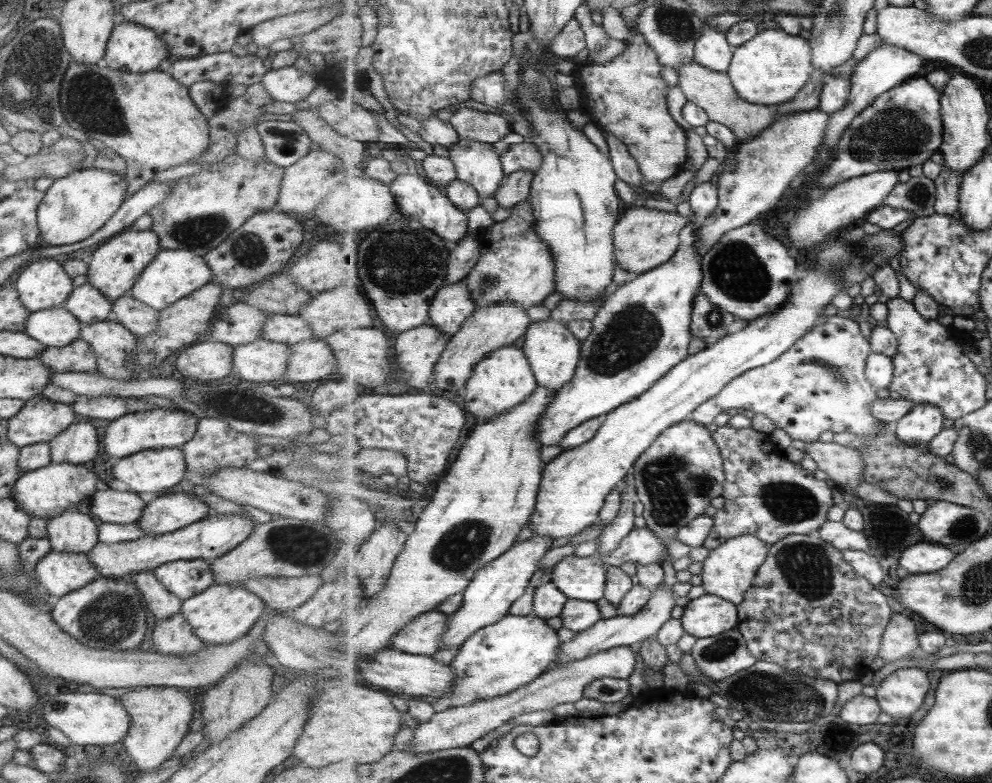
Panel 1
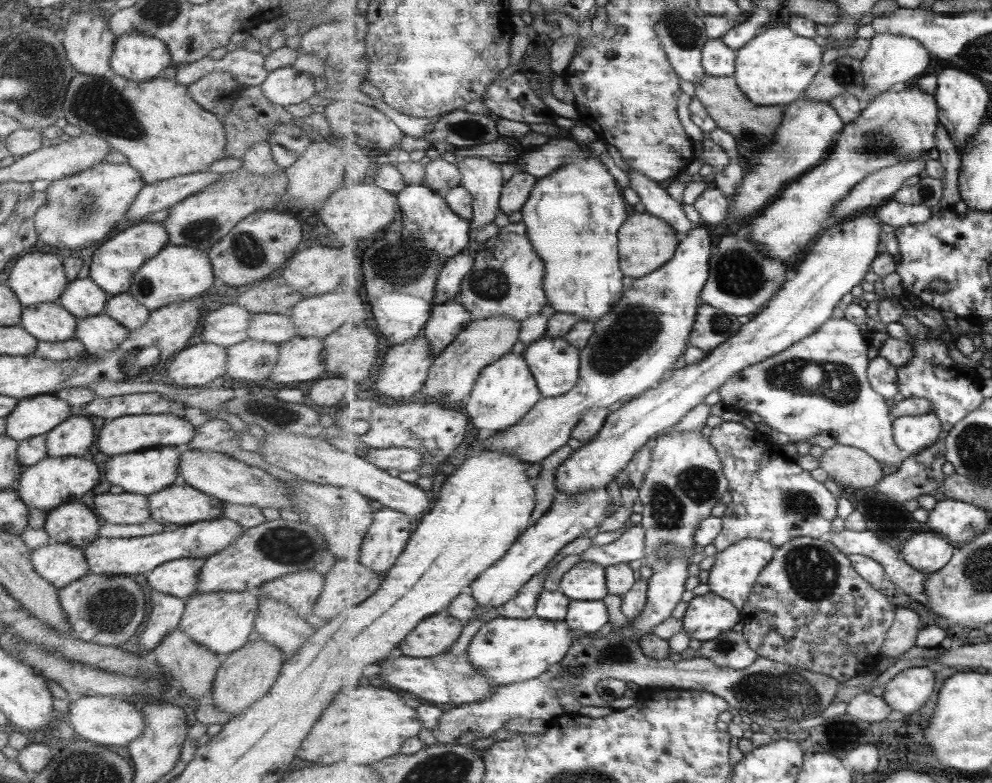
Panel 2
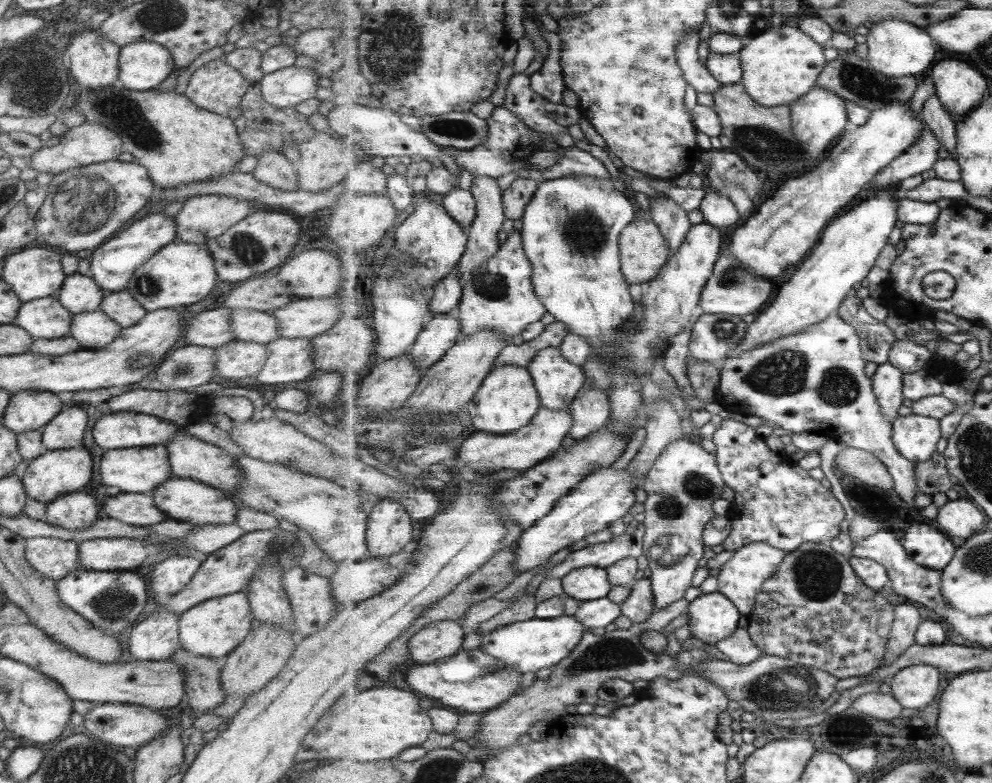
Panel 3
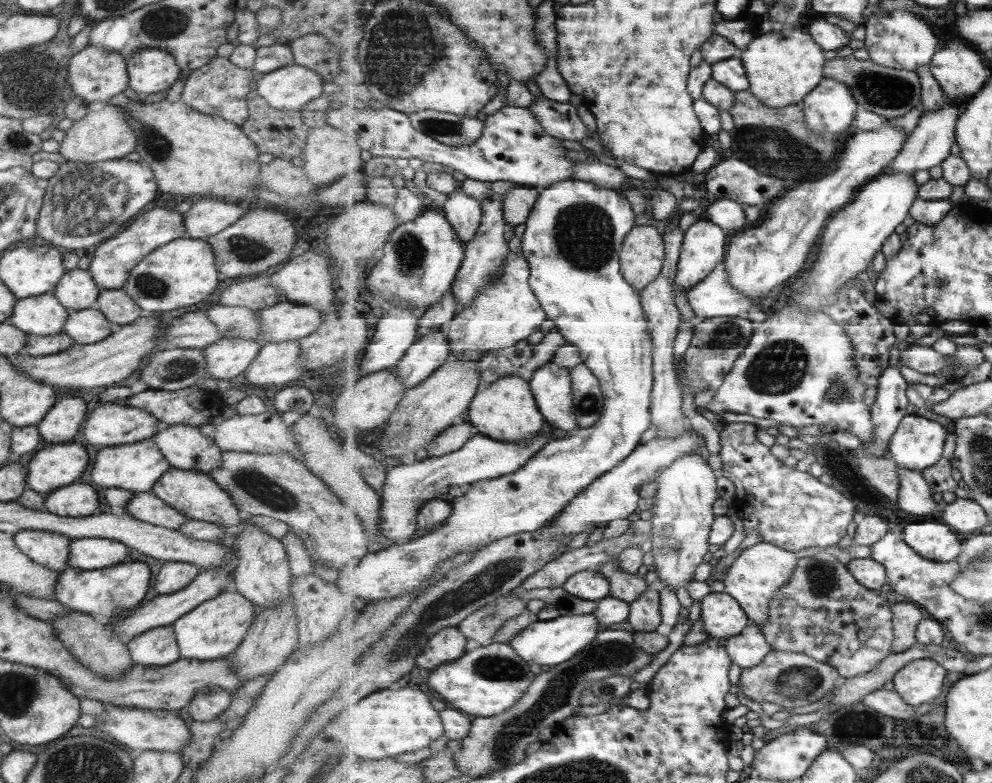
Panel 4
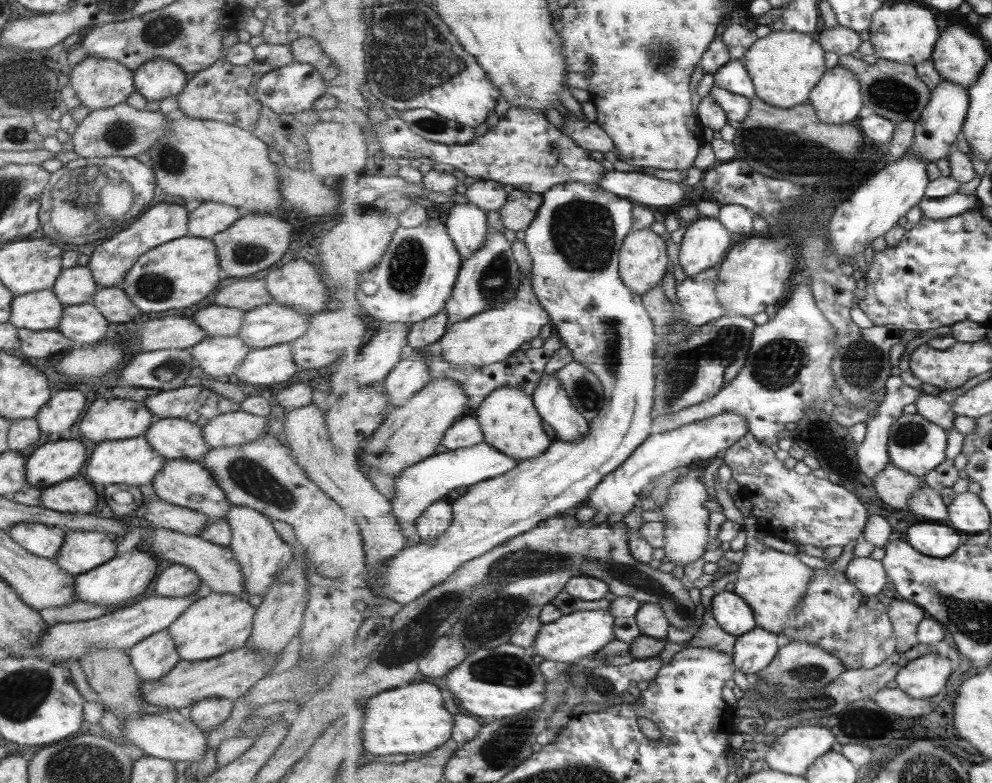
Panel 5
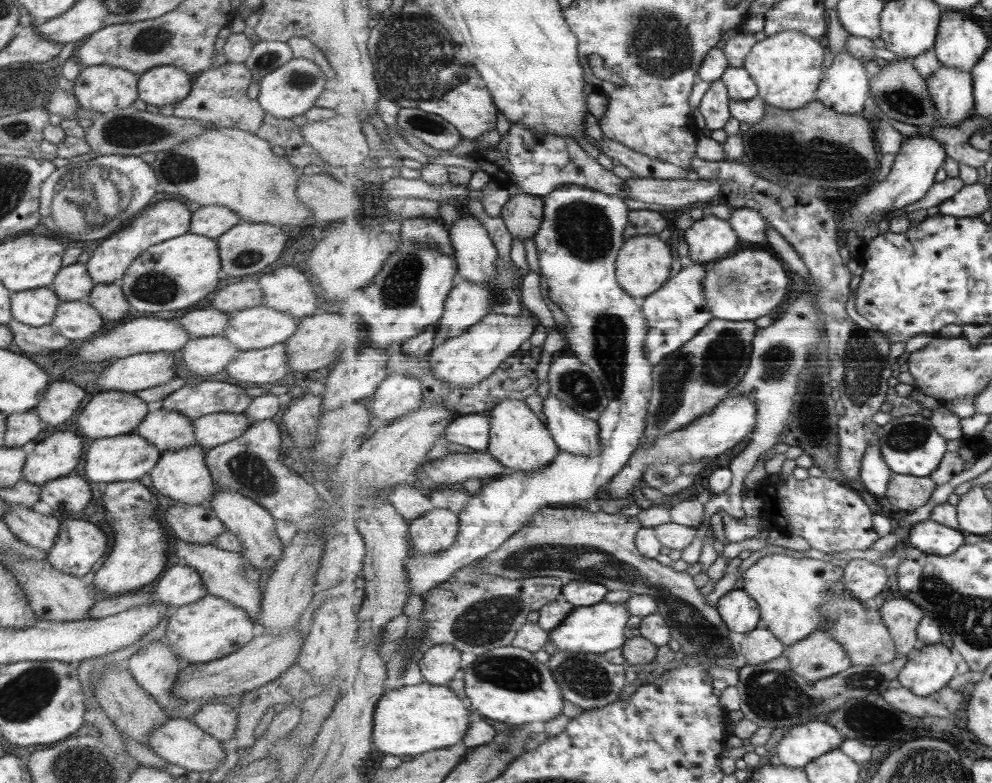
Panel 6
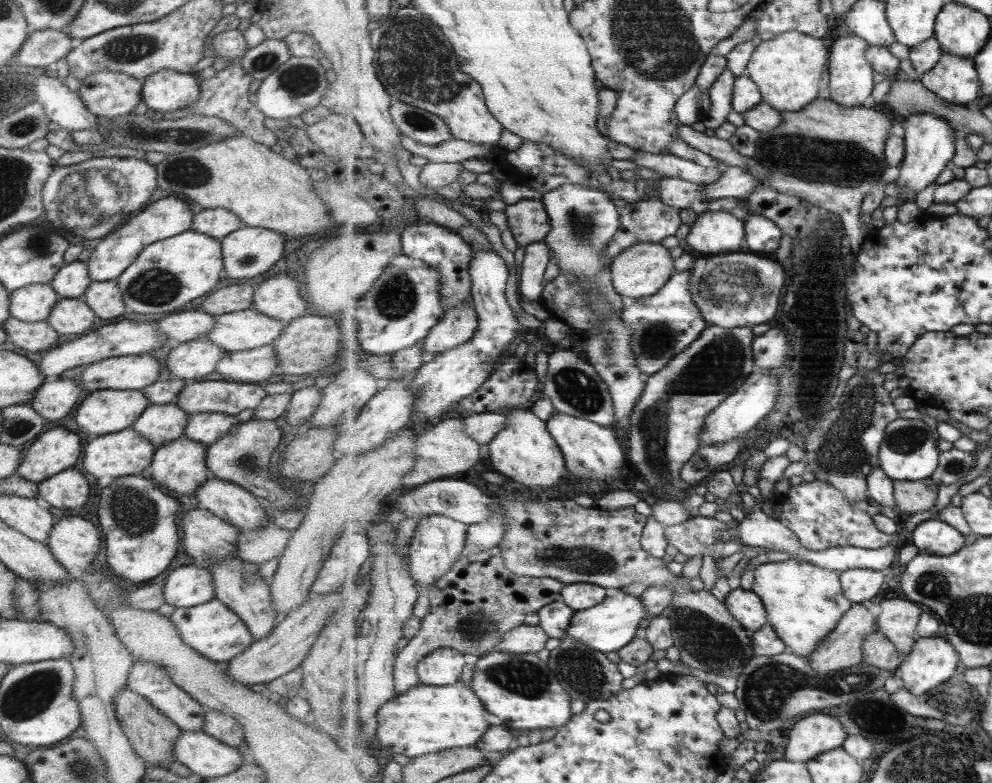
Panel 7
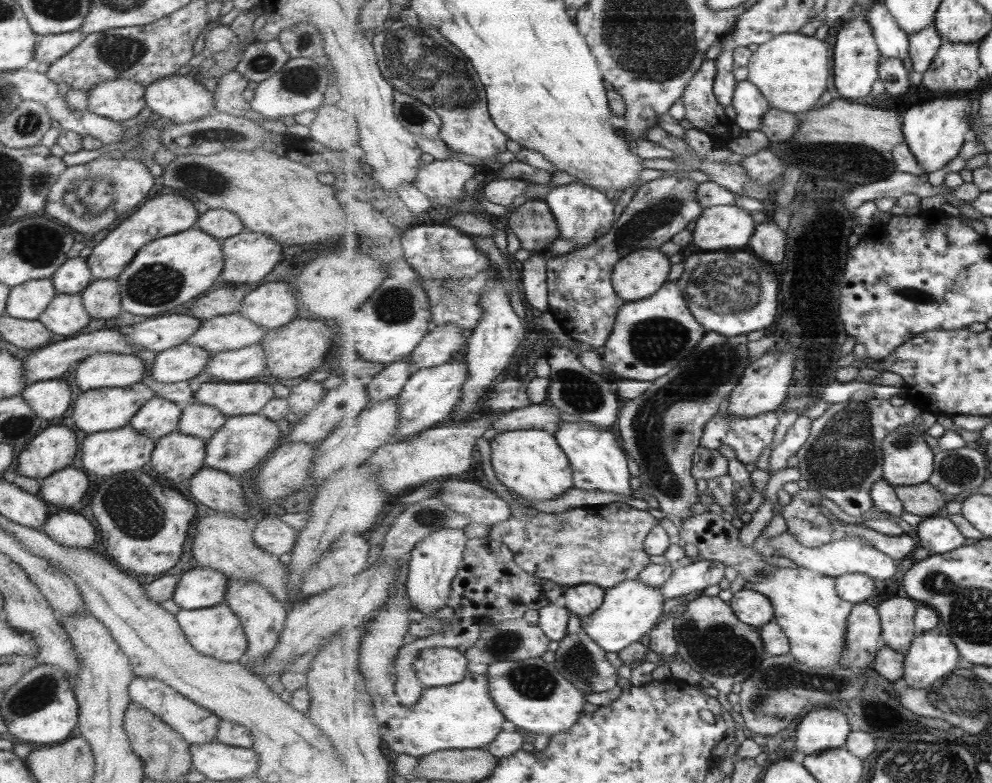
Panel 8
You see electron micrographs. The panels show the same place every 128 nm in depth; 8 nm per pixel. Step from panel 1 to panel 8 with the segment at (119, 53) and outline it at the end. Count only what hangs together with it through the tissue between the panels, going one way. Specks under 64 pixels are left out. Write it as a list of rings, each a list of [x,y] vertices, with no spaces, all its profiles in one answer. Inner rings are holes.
[[[169,75],[144,87],[143,100],[145,104],[157,113],[167,123],[185,124],[191,120],[199,120],[205,114],[213,111],[213,93],[205,89],[194,75]]]

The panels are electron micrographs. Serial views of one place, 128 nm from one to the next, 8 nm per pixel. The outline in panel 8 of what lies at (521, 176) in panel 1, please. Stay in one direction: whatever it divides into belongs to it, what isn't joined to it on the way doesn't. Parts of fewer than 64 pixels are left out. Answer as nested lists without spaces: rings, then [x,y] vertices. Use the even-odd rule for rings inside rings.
[[[531,199],[508,214],[509,228],[521,240],[522,249],[546,252],[550,244],[561,239],[556,217],[546,202]]]

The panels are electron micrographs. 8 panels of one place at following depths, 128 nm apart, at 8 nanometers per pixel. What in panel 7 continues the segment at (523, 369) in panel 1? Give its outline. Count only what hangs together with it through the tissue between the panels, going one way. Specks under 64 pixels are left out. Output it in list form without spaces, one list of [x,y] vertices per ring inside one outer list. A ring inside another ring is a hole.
[[[529,407],[513,408],[505,411],[505,415],[507,428],[503,428],[488,446],[493,470],[529,488],[551,488],[567,482],[568,464],[547,422],[535,416]]]

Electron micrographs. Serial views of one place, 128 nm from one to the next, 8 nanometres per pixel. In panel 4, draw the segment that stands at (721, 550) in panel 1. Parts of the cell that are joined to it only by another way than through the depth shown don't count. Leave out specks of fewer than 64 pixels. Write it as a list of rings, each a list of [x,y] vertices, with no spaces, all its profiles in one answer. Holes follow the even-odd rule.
[[[761,541],[744,549],[728,569],[723,580],[725,592],[737,599],[749,618],[761,627],[769,622],[771,602],[777,596],[779,588],[789,584],[797,564],[798,553]]]

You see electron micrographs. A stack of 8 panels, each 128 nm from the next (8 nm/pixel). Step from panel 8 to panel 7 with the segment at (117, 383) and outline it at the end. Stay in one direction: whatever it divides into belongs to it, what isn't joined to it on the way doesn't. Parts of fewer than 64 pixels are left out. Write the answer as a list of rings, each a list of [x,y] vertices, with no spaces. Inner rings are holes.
[[[149,354],[117,356],[88,364],[81,374],[87,390],[141,390],[157,381],[159,362]]]

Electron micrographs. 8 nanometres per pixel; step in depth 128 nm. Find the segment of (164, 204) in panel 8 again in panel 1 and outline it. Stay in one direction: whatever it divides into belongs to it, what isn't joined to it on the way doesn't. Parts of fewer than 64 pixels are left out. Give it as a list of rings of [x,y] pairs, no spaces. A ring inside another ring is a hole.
[[[150,229],[139,230],[139,232],[122,231],[106,241],[91,254],[91,261],[87,266],[85,276],[90,286],[97,288],[98,292],[113,302],[113,300],[128,294],[137,278],[140,277],[143,268],[161,249],[157,234]]]

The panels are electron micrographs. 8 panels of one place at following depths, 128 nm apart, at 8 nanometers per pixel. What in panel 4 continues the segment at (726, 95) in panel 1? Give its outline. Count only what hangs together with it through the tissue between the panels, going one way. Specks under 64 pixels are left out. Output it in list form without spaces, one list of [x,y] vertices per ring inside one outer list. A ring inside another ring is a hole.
[[[750,90],[735,92],[735,104],[728,111],[732,115],[733,146],[730,155],[749,163],[753,168],[767,174],[777,176],[791,182],[809,182],[825,174],[837,170],[837,156],[843,150],[843,137],[821,135],[812,131],[805,119],[804,108],[791,105],[783,108],[771,108],[765,105]]]

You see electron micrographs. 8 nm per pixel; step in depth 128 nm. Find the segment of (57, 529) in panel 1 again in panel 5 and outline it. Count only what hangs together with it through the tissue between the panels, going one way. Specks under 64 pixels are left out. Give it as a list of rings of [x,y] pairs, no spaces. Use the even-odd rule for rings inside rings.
[[[70,478],[40,490],[41,506],[62,513],[87,513],[97,504],[91,484]]]

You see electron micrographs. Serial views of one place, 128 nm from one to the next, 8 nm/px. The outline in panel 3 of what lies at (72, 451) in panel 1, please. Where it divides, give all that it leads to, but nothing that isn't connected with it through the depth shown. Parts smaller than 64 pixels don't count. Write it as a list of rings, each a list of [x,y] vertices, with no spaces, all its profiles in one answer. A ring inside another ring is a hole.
[[[68,404],[53,416],[41,431],[44,450],[56,451],[83,446],[87,412],[77,404]]]

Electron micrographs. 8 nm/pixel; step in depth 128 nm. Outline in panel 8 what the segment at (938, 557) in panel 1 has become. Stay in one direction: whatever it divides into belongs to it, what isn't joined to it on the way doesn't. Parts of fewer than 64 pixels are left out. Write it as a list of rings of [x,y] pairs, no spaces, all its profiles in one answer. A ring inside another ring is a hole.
[[[945,514],[922,518],[917,525],[915,536],[919,546],[931,554],[945,554],[965,545],[966,536],[957,525]]]

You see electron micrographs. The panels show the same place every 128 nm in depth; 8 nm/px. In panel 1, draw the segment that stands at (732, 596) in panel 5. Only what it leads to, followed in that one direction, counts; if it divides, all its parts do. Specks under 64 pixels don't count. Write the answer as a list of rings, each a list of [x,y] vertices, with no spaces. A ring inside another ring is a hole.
[[[705,592],[684,608],[682,620],[688,634],[698,639],[711,638],[738,628],[738,605],[733,601]]]

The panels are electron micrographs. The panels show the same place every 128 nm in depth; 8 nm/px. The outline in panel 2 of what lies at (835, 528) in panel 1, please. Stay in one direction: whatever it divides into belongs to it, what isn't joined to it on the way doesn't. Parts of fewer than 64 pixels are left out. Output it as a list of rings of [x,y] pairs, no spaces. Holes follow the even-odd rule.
[[[843,528],[841,532],[835,532],[830,541],[848,557],[861,554],[876,560],[884,566],[887,577],[905,594],[913,596],[918,602],[924,601],[925,580],[928,579],[928,573],[913,568],[901,551],[883,542],[875,532],[871,530],[857,532]]]

